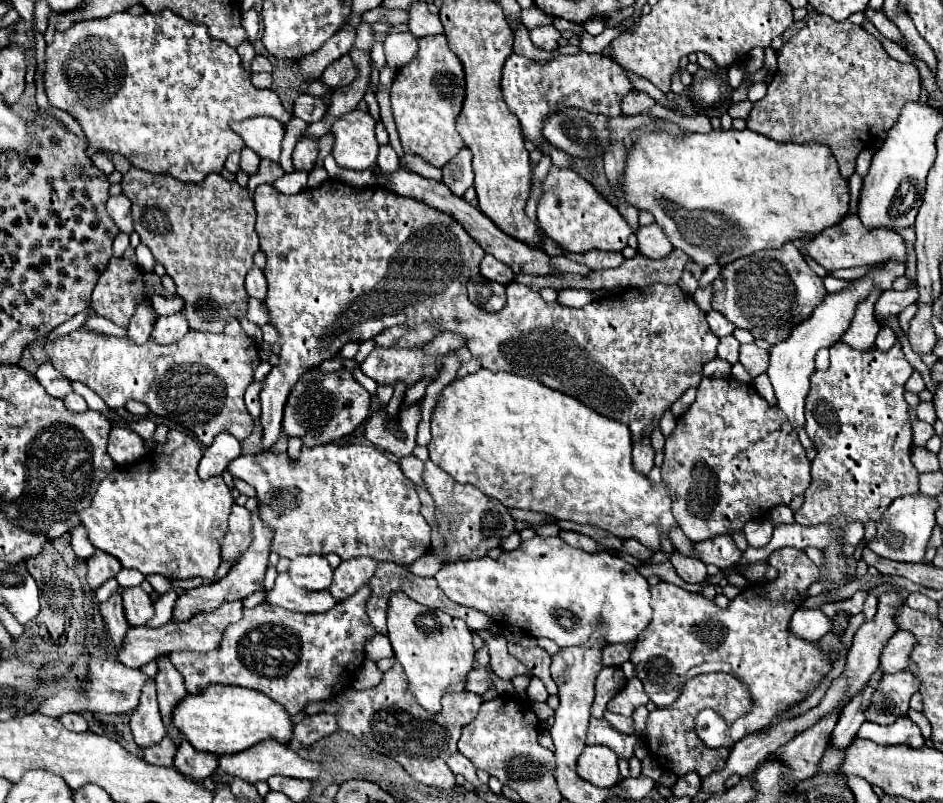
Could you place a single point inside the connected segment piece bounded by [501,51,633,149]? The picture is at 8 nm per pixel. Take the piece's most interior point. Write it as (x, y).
(533, 90)

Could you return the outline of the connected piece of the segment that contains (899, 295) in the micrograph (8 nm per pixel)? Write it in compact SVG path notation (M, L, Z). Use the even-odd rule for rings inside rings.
M905 289L905 291L885 291L875 303L875 319L877 323L885 323L889 317L899 315L907 305L917 301L917 289Z

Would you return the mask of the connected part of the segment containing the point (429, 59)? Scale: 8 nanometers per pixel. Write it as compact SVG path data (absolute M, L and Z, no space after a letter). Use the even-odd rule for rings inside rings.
M443 35L421 37L417 55L397 71L391 85L393 117L405 153L415 153L439 169L459 153L463 141L455 129L455 119L465 99L463 81L461 61L447 47L447 39Z

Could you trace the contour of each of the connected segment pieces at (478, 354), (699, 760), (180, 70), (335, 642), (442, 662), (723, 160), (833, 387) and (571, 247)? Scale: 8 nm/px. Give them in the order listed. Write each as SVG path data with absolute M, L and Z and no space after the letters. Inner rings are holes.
M329 179L325 181L321 187L317 189L305 189L297 195L283 195L279 193L273 185L259 185L255 195L255 209L257 209L257 223L255 223L255 231L259 235L259 243L261 243L261 251L267 255L267 267L265 267L265 277L269 283L269 291L267 291L267 307L269 307L269 317L271 317L271 325L279 331L281 339L281 353L279 353L279 365L271 369L269 377L263 381L263 389L261 389L261 425L263 425L263 445L265 451L271 449L271 445L279 439L281 433L281 413L285 407L285 401L293 389L293 385L299 381L299 377L311 369L317 367L321 361L331 359L345 343L355 341L355 343L363 343L367 339L373 339L375 335L379 335L383 329L395 327L395 325L403 325L413 329L419 323L433 323L439 325L443 331L451 331L451 333L459 333L465 341L465 347L471 351L471 355L475 359L481 361L481 367L489 369L489 371L507 371L507 373L515 373L515 375L525 375L529 379L535 379L551 389L557 389L569 397L575 397L577 401L581 401L583 405L591 407L593 411L621 421L629 427L631 431L631 441L639 443L645 437L651 435L651 431L659 425L659 419L663 417L663 413L691 387L699 387L701 379L703 379L703 365L711 359L717 357L717 345L719 345L719 337L713 335L713 331L707 325L707 317L705 313L695 305L691 295L685 295L679 285L651 285L645 289L625 289L623 295L613 295L613 297L603 297L597 301L587 303L581 309L571 309L571 307L563 307L559 303L545 303L541 299L541 295L529 287L520 283L512 282L506 285L507 303L500 312L487 312L477 305L473 305L467 297L467 281L479 273L479 263L485 255L485 251L481 249L481 245L477 241L473 241L469 237L469 233L447 213L441 213L433 207L427 207L421 201L413 201L413 199L399 199L397 195L377 189L377 187L351 187L345 185L341 181Z
M707 673L689 679L681 689L681 697L673 705L657 707L649 713L643 737L645 747L663 769L673 771L677 777L683 777L685 773L693 771L701 779L705 779L709 773L725 769L725 761L731 749L711 749L699 739L695 731L695 717L701 709L713 709L725 719L727 725L731 725L735 719L751 711L751 693L739 679L735 679L729 673Z
M125 11L107 19L75 23L63 33L57 31L53 45L47 49L45 91L53 107L75 117L93 153L117 153L127 157L133 167L149 173L167 173L185 183L197 183L209 173L219 173L227 155L245 147L241 137L229 129L229 121L243 121L253 115L271 115L287 125L293 119L293 115L283 109L277 93L269 89L253 89L233 47L211 37L205 25L177 17L171 11L163 11L159 15L143 13L139 17ZM95 91L105 97L101 107L87 105L89 97L95 97Z
M365 585L353 597L337 603L333 609L325 613L305 615L297 611L287 611L269 603L259 603L255 609L245 609L245 617L225 629L223 643L219 649L213 649L209 653L177 651L177 653L171 653L169 659L175 665L175 669L183 675L187 693L191 695L201 693L205 687L215 685L215 683L239 685L239 687L265 693L275 703L283 705L291 715L297 715L299 711L303 711L307 703L333 699L343 689L351 687L355 673L365 659L365 643L367 639L377 635L365 611L367 599L369 599L369 587Z
M391 593L387 607L387 637L393 645L395 659L405 669L419 705L429 711L437 711L445 693L465 691L465 677L473 669L475 655L471 631L465 621L443 611L429 609L409 599L405 593Z
M729 129L729 131L711 131L711 133L691 133L691 135L681 135L681 137L673 137L669 133L663 131L655 131L655 133L645 133L641 137L639 143L635 143L629 153L627 153L627 167L625 167L625 175L623 175L623 195L627 199L627 203L635 205L639 211L649 211L655 215L659 227L665 231L667 239L671 241L671 245L675 249L681 249L683 253L689 255L691 261L699 263L699 265L727 265L733 263L739 257L747 257L753 255L761 249L781 249L783 243L787 241L795 241L795 239L803 239L803 237L815 237L821 231L825 231L827 227L835 227L837 223L841 223L841 219L849 213L849 181L841 177L839 169L837 169L837 161L831 153L829 147L821 145L821 143L777 143L773 139L767 139L765 135L753 133L749 129L745 131L737 131L737 129Z
M899 339L897 343L889 349L889 351L867 351L867 353L861 353L861 351L855 351L851 349L849 345L845 343L837 343L833 345L831 351L831 367L827 371L815 371L811 375L811 391L807 395L807 401L805 401L805 429L807 429L807 435L817 451L817 457L813 459L811 464L811 485L809 485L807 491L805 491L805 501L801 505L799 511L795 511L795 521L799 525L819 525L819 523L829 523L833 521L837 515L845 515L847 521L861 521L861 523L867 523L867 521L873 521L873 523L879 523L885 509L897 499L897 497L903 497L903 495L915 495L919 491L919 473L917 469L913 467L909 455L911 455L911 447L913 447L913 435L911 435L911 419L909 419L909 405L903 397L903 387L907 383L907 379L911 377L911 371L913 367L905 361L903 357L903 351Z
M551 167L543 183L537 221L547 237L557 241L565 251L571 253L587 253L591 249L623 251L627 247L627 237L633 233L627 221L623 221L617 207L613 207L587 179L577 175L573 169L557 167Z

